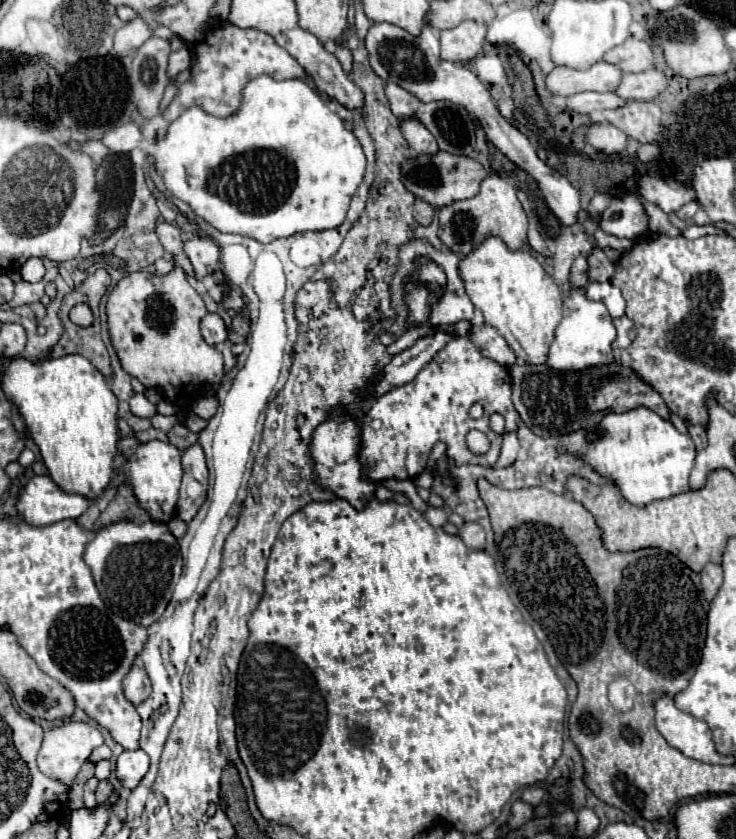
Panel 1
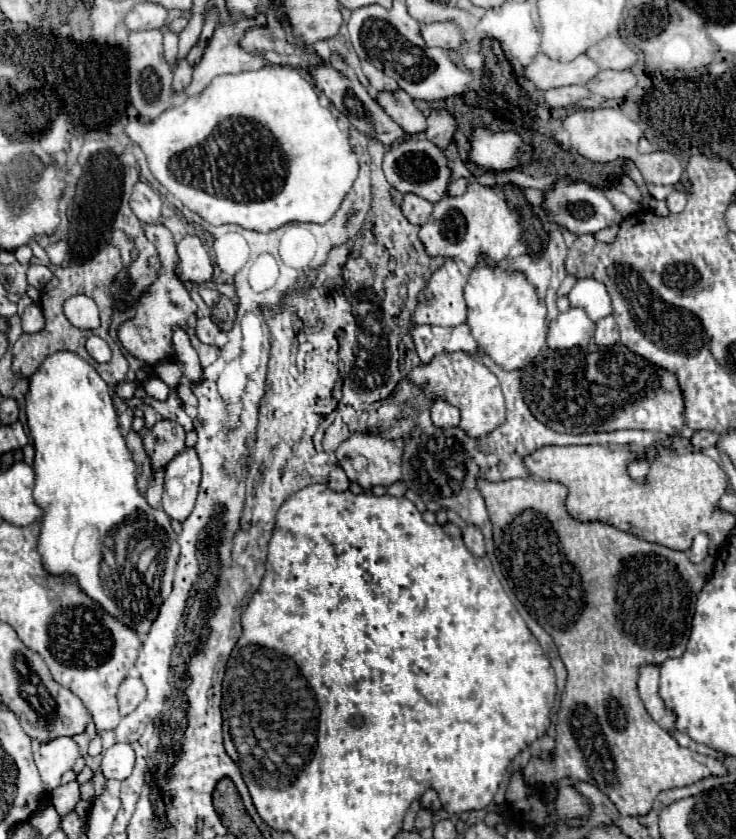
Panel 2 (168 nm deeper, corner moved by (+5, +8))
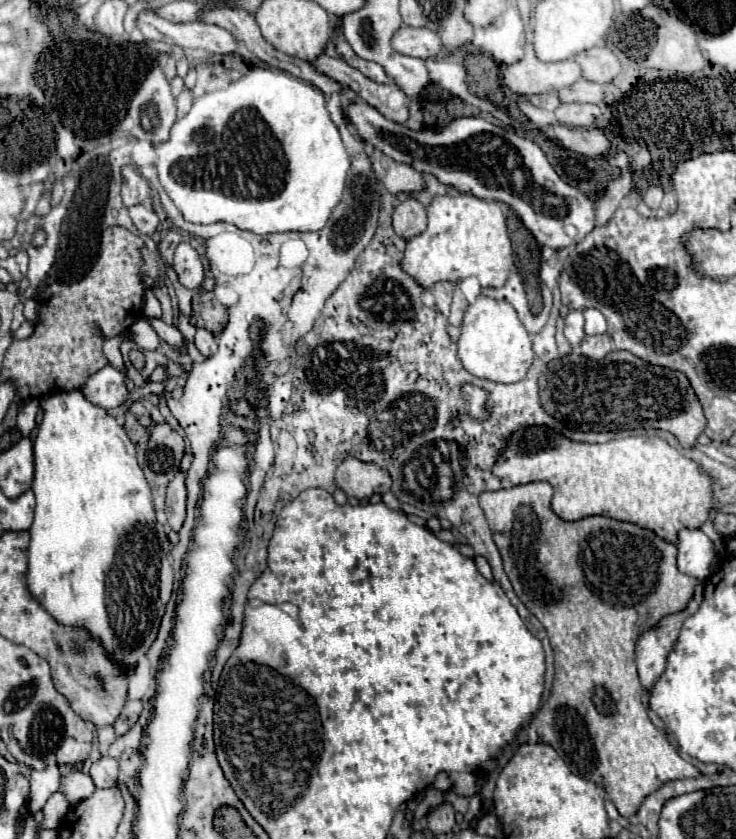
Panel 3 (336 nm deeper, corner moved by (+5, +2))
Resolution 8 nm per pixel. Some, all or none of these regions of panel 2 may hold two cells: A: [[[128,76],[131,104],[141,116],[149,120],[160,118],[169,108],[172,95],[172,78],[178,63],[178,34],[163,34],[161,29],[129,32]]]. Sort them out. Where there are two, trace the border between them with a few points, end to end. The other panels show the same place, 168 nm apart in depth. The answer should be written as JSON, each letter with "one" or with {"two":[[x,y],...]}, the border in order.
{"A":{"two":[[164,34],[163,54],[173,71]]}}

